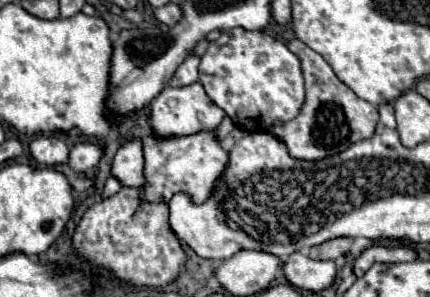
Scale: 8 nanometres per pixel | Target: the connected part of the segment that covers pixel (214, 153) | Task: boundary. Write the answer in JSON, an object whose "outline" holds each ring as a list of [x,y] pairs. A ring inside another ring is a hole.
{"outline":[[[138,115],[134,127],[128,131],[126,139],[140,137],[144,141],[144,159],[146,159],[146,185],[144,185],[144,197],[148,201],[158,201],[164,197],[170,201],[170,197],[178,191],[184,191],[192,197],[194,203],[202,203],[210,197],[216,179],[222,175],[226,163],[228,163],[228,153],[220,147],[220,141],[216,139],[214,131],[202,131],[196,135],[188,137],[156,137],[150,131],[148,117]]]}

